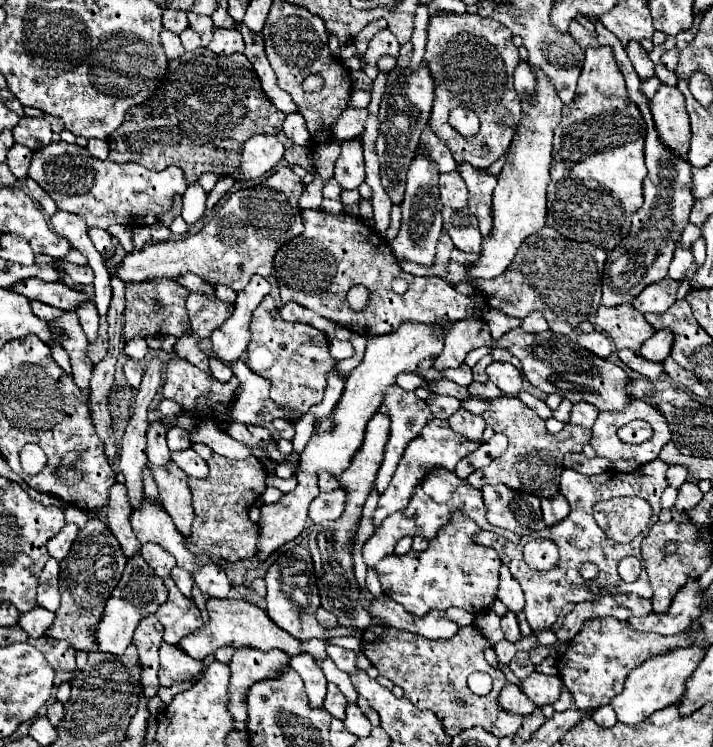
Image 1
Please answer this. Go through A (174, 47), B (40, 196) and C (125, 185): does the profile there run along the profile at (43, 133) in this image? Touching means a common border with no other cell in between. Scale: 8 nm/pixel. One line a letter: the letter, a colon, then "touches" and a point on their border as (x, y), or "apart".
A: apart
B: apart
C: touches (42, 147)

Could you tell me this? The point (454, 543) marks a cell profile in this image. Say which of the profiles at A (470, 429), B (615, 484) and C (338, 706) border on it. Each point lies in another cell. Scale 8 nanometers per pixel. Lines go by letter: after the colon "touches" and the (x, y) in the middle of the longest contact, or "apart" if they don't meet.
A: apart
B: touches (489, 546)
C: apart

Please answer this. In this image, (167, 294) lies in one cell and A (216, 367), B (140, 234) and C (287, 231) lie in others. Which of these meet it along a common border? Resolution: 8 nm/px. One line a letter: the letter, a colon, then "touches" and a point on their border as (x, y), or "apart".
A: apart
B: apart
C: touches (152, 279)

